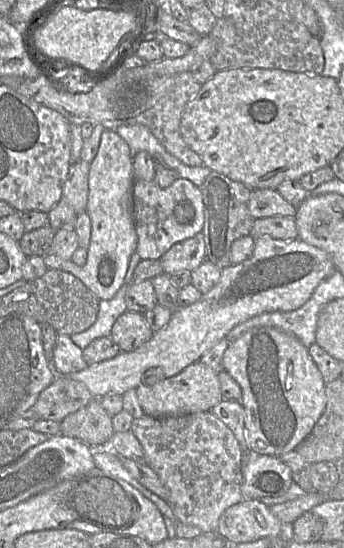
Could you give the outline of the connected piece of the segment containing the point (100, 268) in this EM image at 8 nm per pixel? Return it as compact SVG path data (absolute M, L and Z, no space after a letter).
M105 130L98 152L90 163L87 212L91 219L91 236L86 263L78 266L55 254L47 254L44 263L49 269L73 274L99 299L110 300L125 284L130 257L137 247L132 212L132 191L135 182L133 157L129 145L115 130Z

